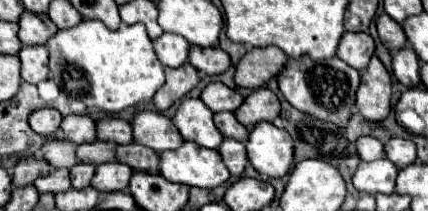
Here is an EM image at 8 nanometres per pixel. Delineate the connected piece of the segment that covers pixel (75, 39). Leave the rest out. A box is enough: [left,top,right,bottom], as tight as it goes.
[47,20,163,114]

